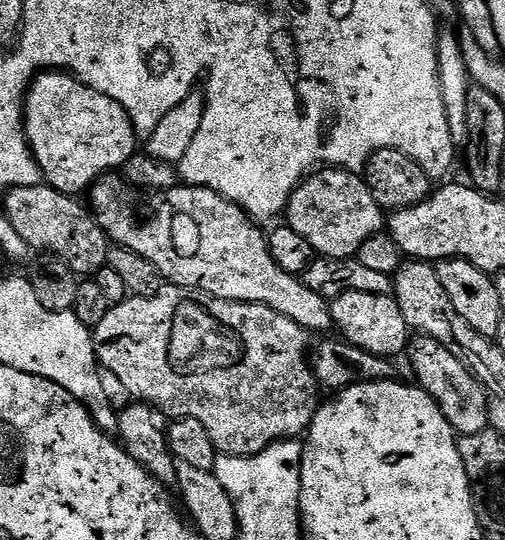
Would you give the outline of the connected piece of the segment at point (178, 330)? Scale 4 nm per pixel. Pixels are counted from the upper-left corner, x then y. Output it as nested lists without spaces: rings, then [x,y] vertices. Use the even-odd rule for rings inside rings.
[[[175,285],[161,286],[160,292],[154,297],[138,299],[129,297],[123,303],[109,306],[106,317],[92,331],[92,344],[96,346],[96,358],[103,370],[109,376],[113,375],[130,394],[133,400],[147,405],[157,412],[172,415],[173,420],[193,419],[199,421],[206,433],[210,433],[210,441],[220,455],[257,455],[271,445],[286,439],[295,439],[307,432],[308,426],[312,424],[312,418],[316,416],[316,408],[322,402],[322,388],[316,382],[316,373],[312,370],[310,362],[310,343],[308,347],[309,332],[302,325],[290,321],[290,317],[282,317],[282,313],[274,313],[266,305],[257,303],[235,303],[229,299],[213,299],[204,296],[198,291],[189,291],[186,287]]]

